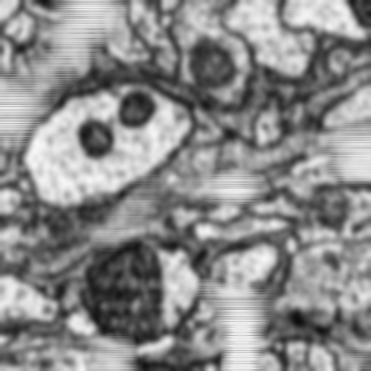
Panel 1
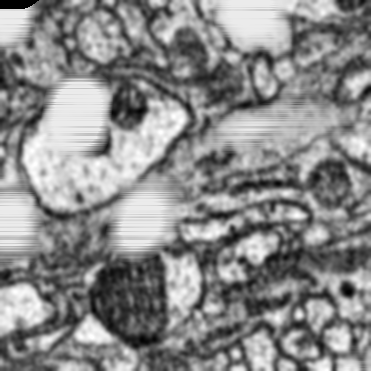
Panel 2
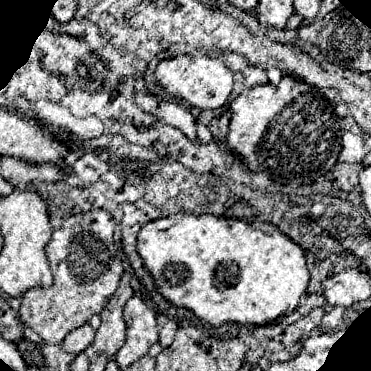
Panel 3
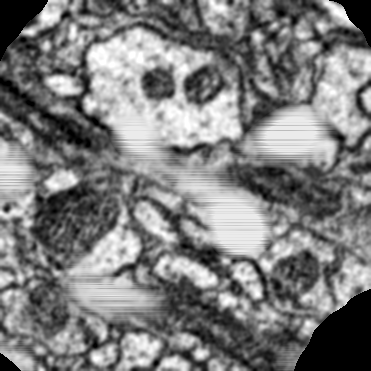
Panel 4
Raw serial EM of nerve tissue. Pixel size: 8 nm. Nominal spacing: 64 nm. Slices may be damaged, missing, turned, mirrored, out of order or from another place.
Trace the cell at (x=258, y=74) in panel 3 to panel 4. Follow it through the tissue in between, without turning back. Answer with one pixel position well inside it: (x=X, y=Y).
(x=124, y=280)

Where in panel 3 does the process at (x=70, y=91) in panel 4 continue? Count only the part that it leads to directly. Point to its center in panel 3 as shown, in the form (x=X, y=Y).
(x=342, y=287)

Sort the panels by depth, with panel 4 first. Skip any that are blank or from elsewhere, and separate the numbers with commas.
4, 2, 1, 3

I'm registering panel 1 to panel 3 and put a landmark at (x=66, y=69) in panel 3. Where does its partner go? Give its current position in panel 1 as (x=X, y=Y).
(x=352, y=198)

